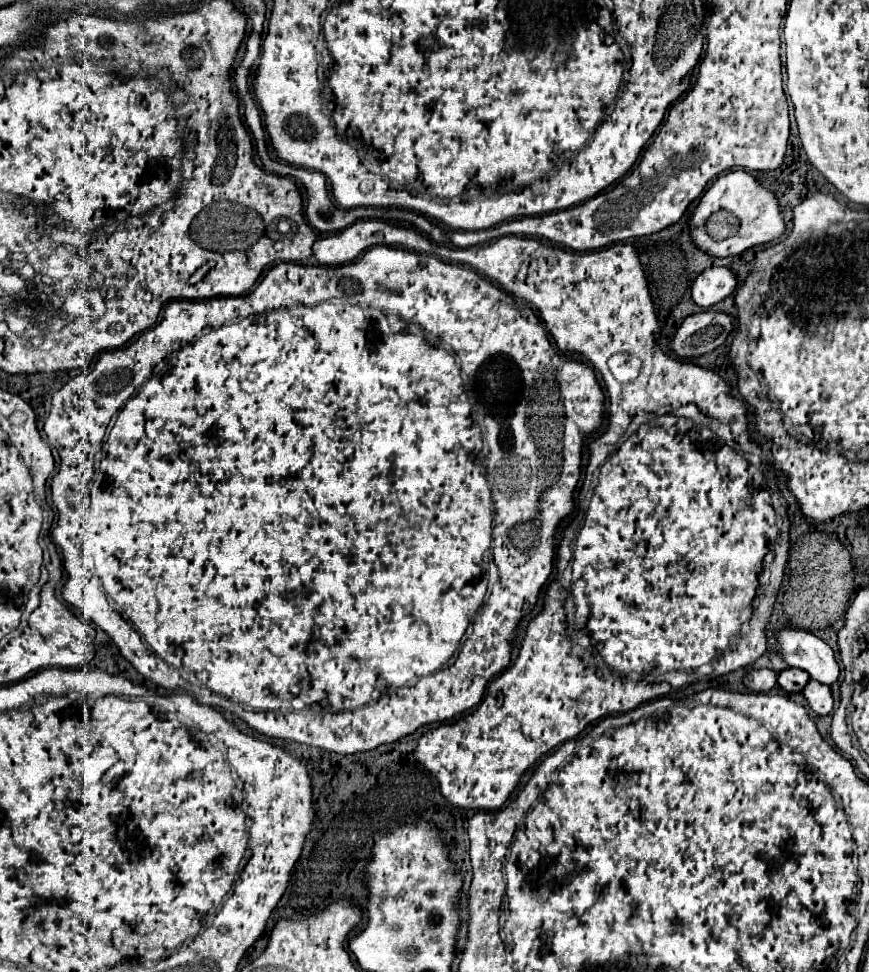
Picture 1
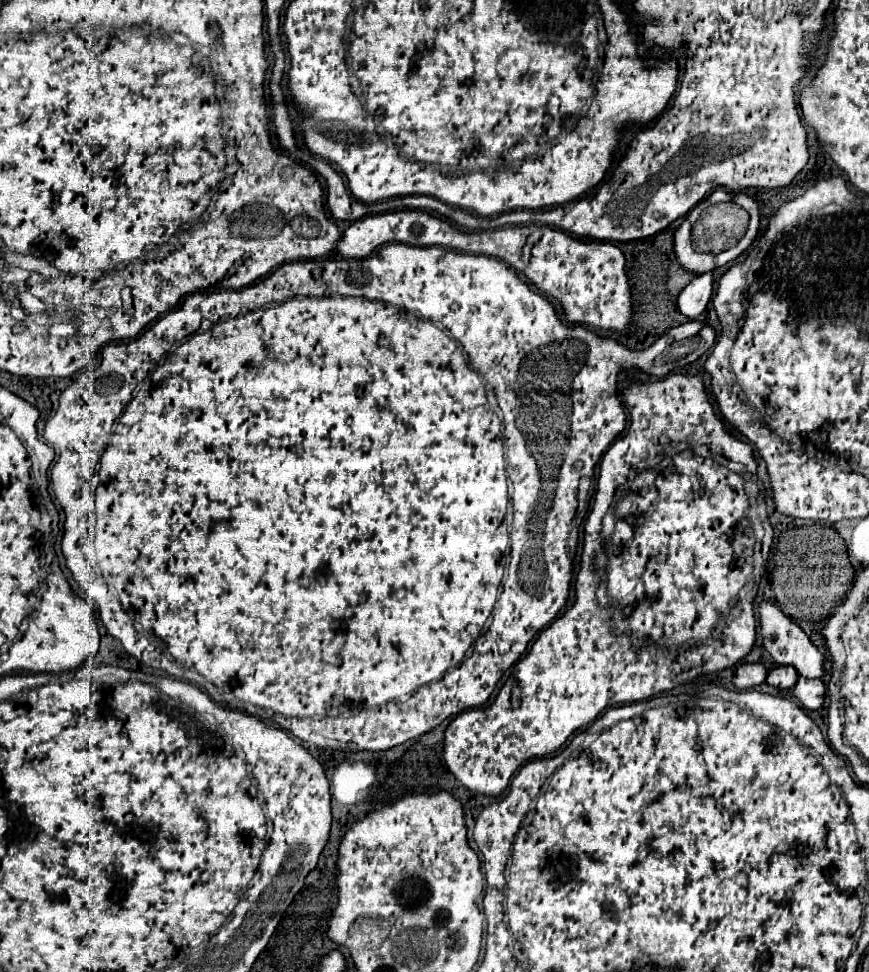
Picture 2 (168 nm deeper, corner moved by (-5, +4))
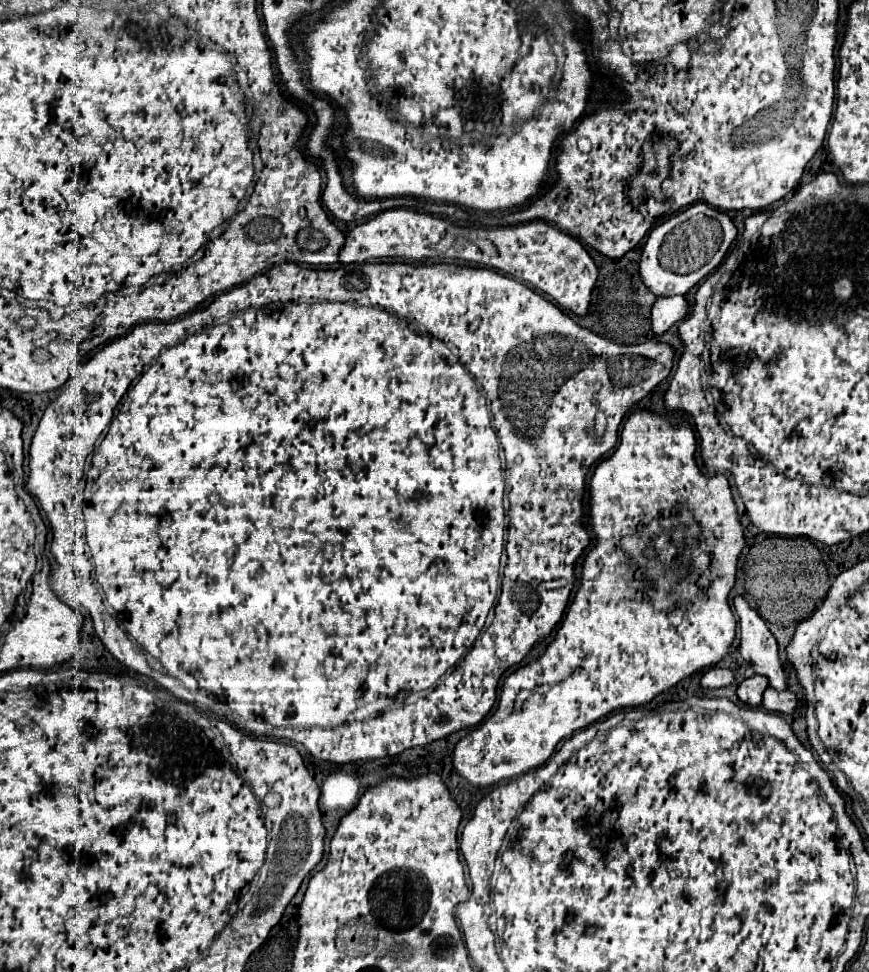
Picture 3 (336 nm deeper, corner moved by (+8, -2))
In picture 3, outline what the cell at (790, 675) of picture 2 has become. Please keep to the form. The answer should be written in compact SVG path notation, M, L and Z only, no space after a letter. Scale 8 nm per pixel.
M750 676L748 680L744 680L740 686L738 686L738 690L736 690L736 694L738 694L738 698L740 698L740 702L744 702L744 704L748 704L748 706L760 706L760 702L762 702L762 694L764 694L764 690L768 688L768 680L764 678L764 676Z

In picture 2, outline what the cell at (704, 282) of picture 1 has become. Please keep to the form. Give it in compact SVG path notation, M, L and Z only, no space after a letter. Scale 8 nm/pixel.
M705 272L701 276L695 276L679 294L677 306L687 318L697 318L709 304L713 292L713 274Z

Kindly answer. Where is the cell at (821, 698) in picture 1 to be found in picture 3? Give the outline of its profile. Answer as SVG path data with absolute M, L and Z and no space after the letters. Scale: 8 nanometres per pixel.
M768 688L764 692L764 698L762 698L762 708L764 710L778 712L778 714L792 714L796 706L798 706L798 700L790 690L778 692L774 688Z

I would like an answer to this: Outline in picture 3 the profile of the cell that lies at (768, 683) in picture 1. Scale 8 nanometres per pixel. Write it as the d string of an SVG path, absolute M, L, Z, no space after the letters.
M710 668L700 678L702 688L724 688L732 682L734 682L734 674L728 668Z

